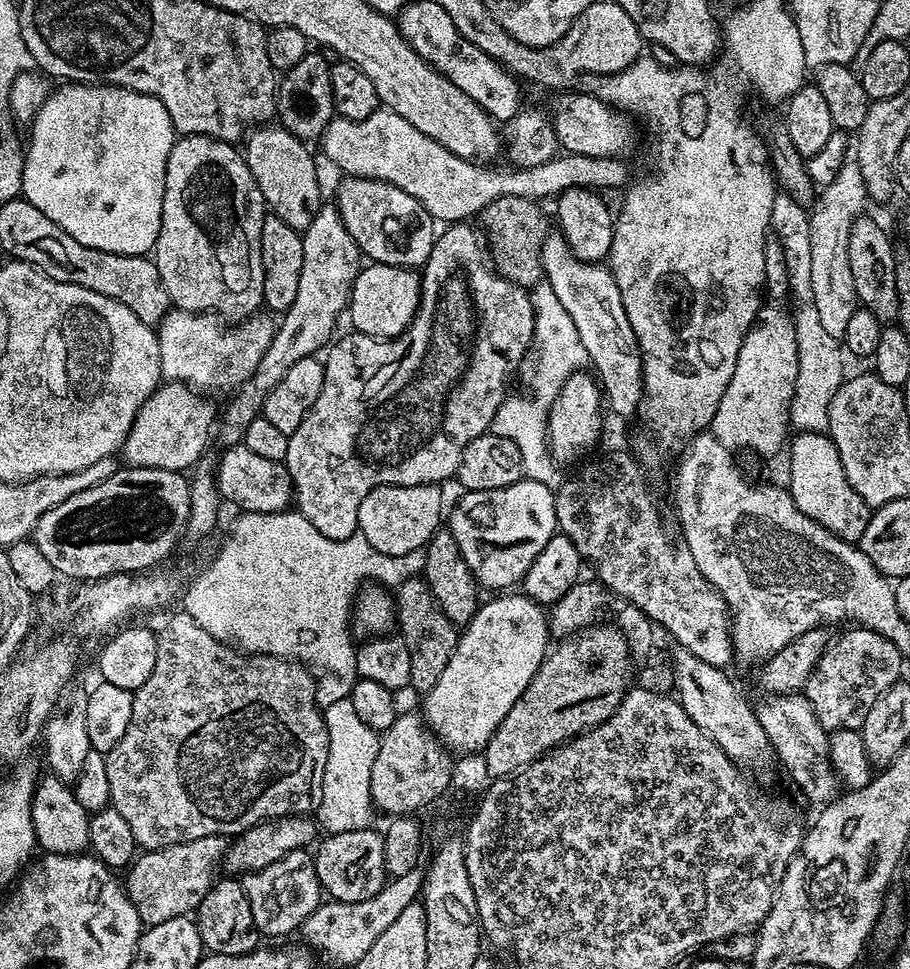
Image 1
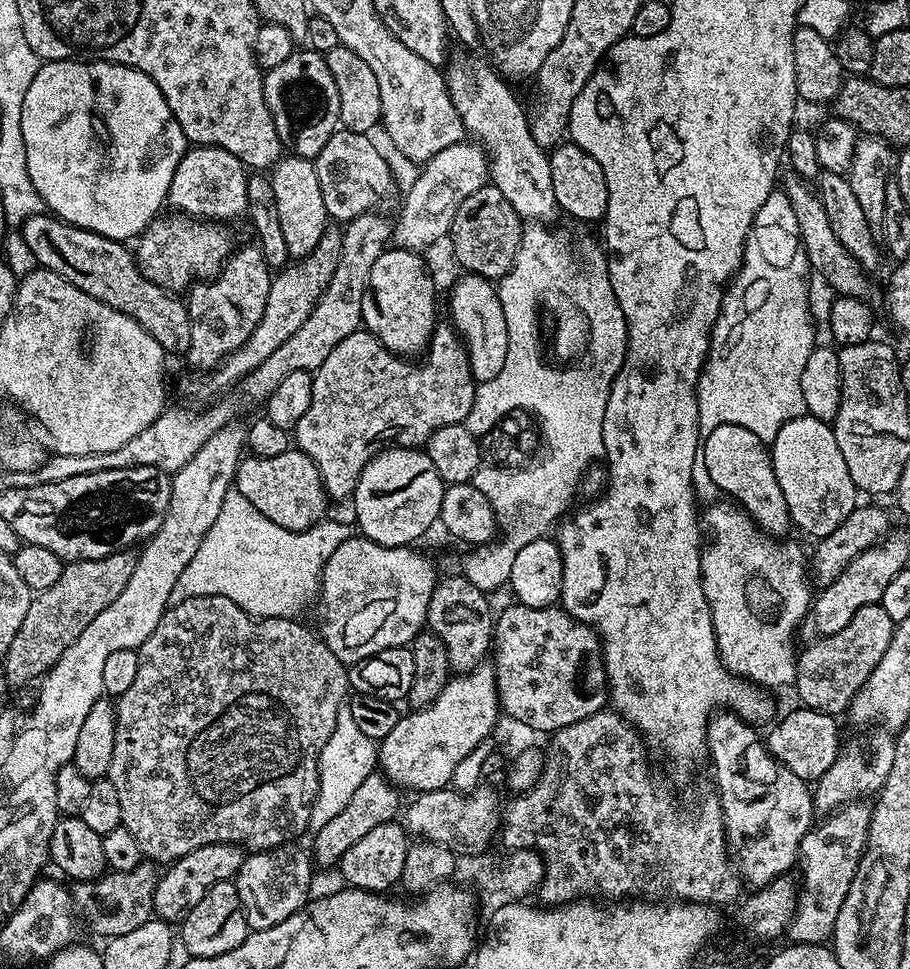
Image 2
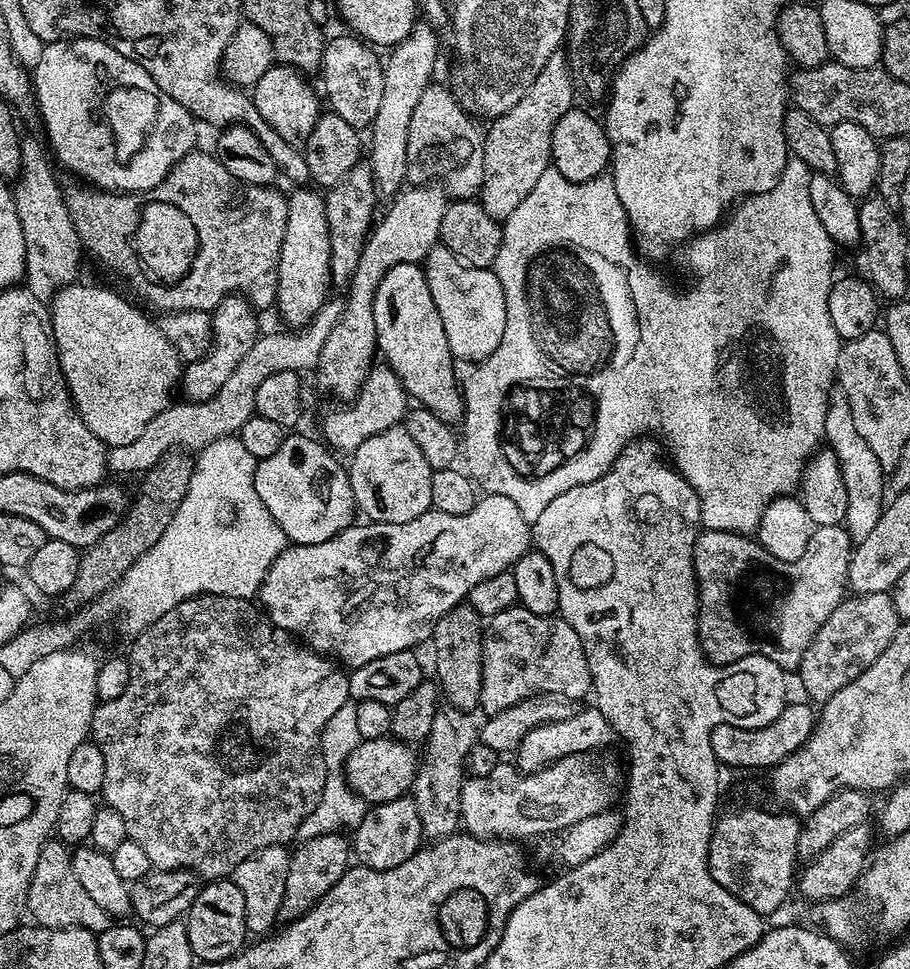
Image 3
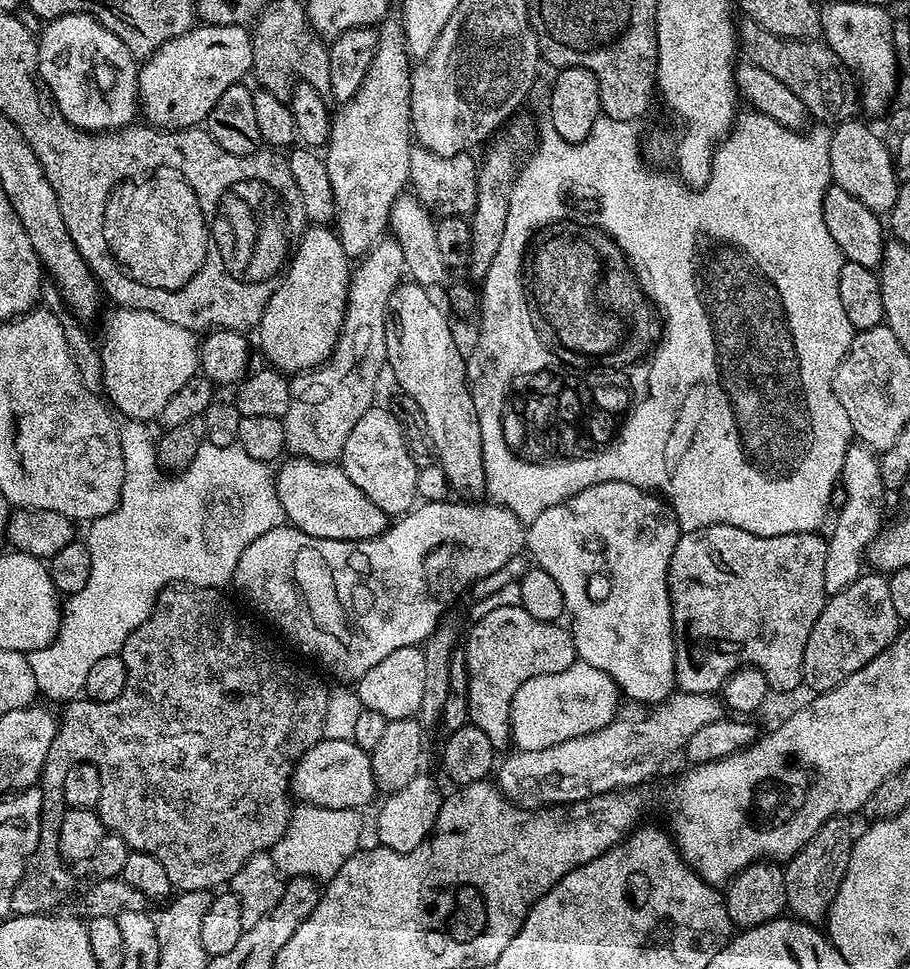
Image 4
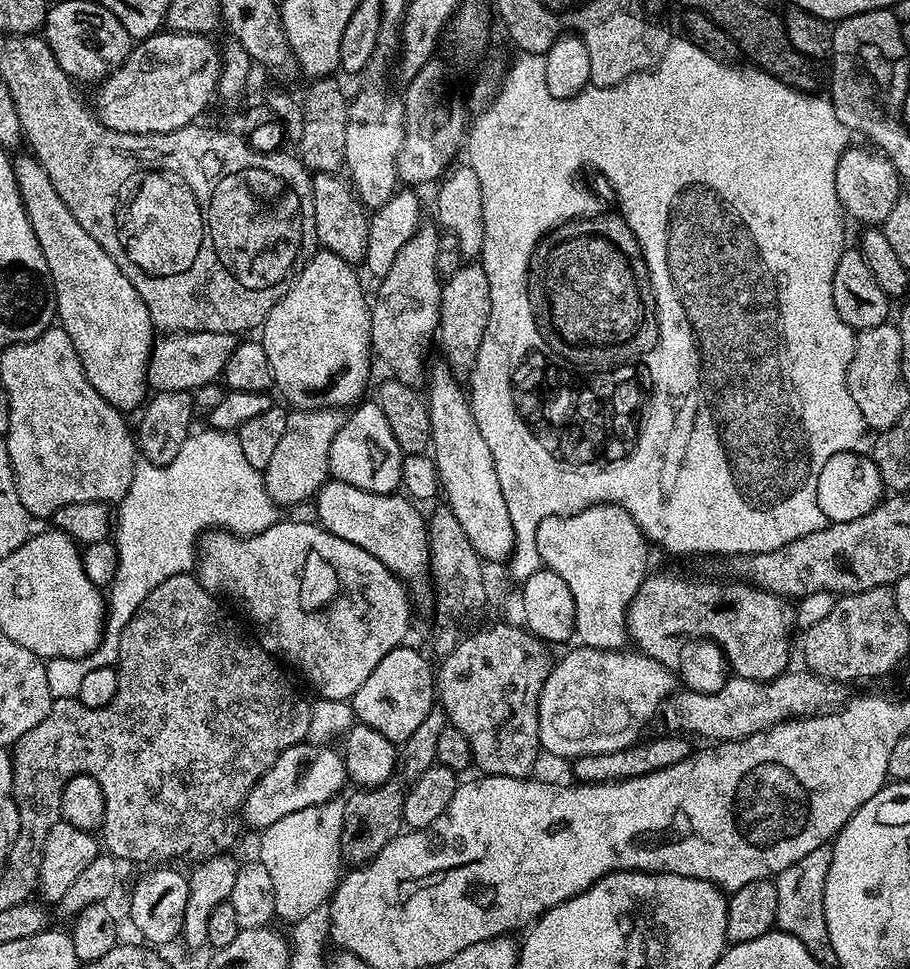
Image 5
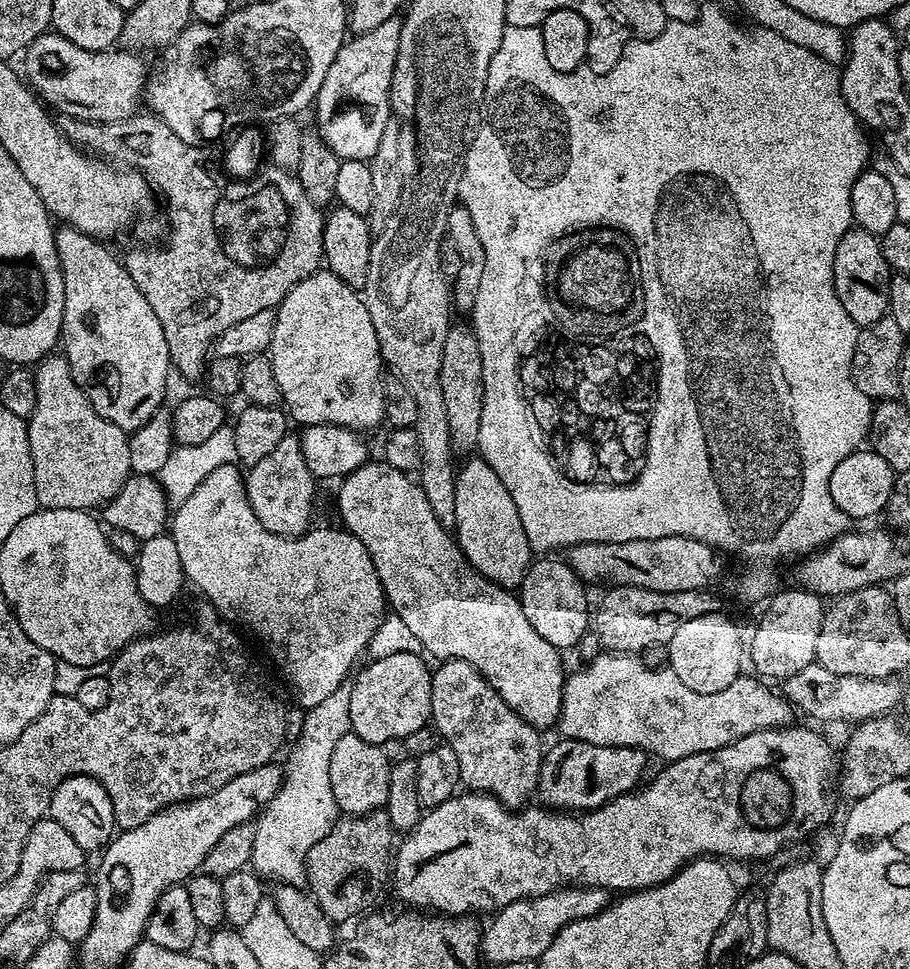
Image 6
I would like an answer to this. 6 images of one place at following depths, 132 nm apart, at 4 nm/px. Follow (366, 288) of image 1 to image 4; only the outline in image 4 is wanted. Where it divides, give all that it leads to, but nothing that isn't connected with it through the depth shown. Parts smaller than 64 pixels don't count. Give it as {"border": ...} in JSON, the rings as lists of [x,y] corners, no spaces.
{"border":[[[401,282],[388,299],[386,318],[387,367],[392,368],[396,384],[405,392],[409,401],[413,400],[415,411],[424,421],[424,430],[432,441],[435,463],[446,474],[448,487],[453,493],[461,492],[461,497],[476,498],[485,491],[484,463],[482,462],[482,426],[478,426],[478,410],[474,406],[472,391],[468,385],[468,365],[465,353],[460,353],[456,336],[444,317],[444,312],[432,301],[433,294],[427,287],[415,282]]]}

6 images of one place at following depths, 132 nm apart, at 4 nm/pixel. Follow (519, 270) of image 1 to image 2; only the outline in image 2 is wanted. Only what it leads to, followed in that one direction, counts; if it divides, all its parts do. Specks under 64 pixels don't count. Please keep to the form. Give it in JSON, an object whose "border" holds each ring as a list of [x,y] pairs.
{"border":[[[485,186],[474,190],[474,194],[458,206],[458,214],[454,214],[446,240],[452,243],[452,256],[464,267],[465,273],[496,282],[512,269],[524,229],[514,206],[506,202],[506,194],[495,186]]]}

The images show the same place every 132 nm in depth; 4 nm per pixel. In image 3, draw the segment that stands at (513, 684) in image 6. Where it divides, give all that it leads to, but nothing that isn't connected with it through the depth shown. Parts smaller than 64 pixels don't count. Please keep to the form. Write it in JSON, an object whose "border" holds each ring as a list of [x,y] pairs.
{"border":[[[285,435],[282,447],[270,458],[259,461],[254,474],[254,490],[258,490],[258,498],[262,498],[266,510],[274,514],[274,522],[282,526],[285,537],[292,544],[321,544],[334,538],[342,530],[352,527],[358,509],[354,498],[354,490],[350,486],[347,467],[335,460],[337,457],[325,448],[319,439],[312,436]]]}

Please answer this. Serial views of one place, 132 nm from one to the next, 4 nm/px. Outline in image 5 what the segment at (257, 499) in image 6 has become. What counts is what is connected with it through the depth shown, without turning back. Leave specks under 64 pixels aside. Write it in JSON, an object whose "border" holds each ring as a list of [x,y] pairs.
{"border":[[[335,408],[292,410],[286,418],[286,434],[278,441],[270,466],[262,469],[264,485],[270,498],[278,506],[295,506],[311,501],[329,479],[328,455],[334,434],[344,424],[345,417]]]}

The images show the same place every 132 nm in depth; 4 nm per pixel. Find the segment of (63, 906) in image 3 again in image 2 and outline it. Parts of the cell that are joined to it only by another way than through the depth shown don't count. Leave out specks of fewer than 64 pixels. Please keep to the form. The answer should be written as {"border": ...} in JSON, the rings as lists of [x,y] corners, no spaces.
{"border":[[[142,862],[134,870],[111,873],[97,881],[75,883],[70,895],[79,917],[81,914],[103,938],[111,938],[130,933],[153,917],[153,892],[158,880],[158,870]]]}

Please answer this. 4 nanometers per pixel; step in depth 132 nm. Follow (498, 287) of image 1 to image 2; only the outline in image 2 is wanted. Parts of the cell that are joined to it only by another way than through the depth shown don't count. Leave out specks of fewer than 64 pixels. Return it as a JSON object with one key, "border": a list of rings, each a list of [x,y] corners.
{"border":[[[452,326],[437,327],[434,336],[430,347],[423,353],[424,361],[411,364],[411,359],[391,352],[371,332],[357,330],[343,338],[314,372],[310,410],[302,414],[295,426],[294,444],[318,466],[324,491],[333,501],[347,501],[351,497],[362,470],[381,448],[391,444],[401,448],[420,448],[427,445],[441,428],[467,421],[478,387],[472,376],[468,349]]]}

